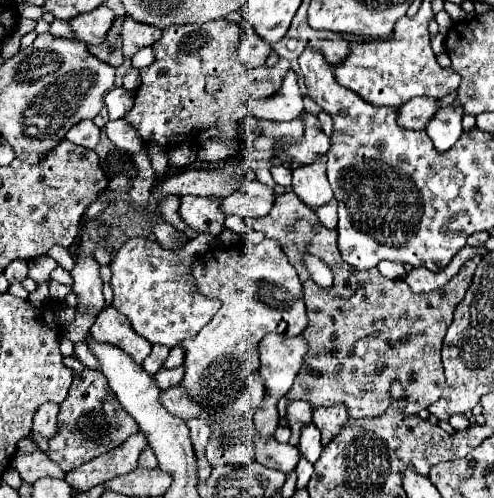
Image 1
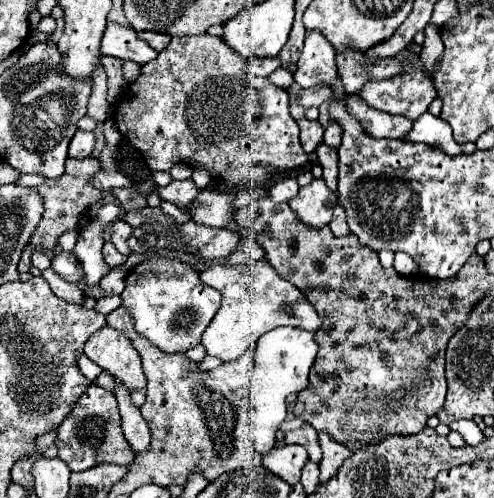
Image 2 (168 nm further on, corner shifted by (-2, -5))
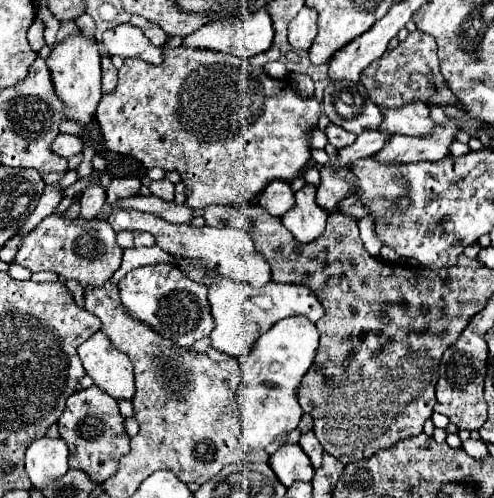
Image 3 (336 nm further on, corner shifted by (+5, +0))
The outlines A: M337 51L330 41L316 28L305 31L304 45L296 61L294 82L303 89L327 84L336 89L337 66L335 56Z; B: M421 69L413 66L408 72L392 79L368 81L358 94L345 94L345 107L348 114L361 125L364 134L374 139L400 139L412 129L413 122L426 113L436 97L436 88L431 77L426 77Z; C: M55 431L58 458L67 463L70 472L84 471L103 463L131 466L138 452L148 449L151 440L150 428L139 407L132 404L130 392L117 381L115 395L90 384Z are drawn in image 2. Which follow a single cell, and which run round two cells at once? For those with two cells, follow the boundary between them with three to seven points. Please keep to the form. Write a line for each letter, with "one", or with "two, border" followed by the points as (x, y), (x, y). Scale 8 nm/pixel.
A: one
B: two, border (357, 95), (369, 106), (392, 114), (399, 114), (412, 122)
C: two, border (115, 395), (123, 435), (128, 444), (137, 453)

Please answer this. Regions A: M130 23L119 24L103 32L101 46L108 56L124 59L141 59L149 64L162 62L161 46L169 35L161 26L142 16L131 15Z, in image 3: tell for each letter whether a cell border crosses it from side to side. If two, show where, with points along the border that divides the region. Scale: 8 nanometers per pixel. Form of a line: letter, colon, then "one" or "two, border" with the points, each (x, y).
A: two, border (129, 23), (135, 25), (149, 41), (159, 47)

